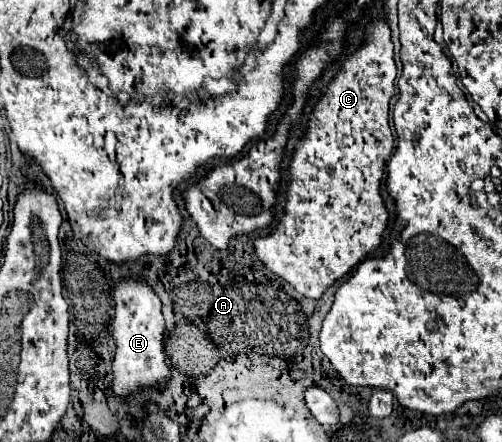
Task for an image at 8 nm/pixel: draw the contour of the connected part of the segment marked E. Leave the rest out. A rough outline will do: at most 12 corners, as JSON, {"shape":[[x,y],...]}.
{"shape":[[143,280],[115,290],[111,390],[163,390],[165,320]]}

